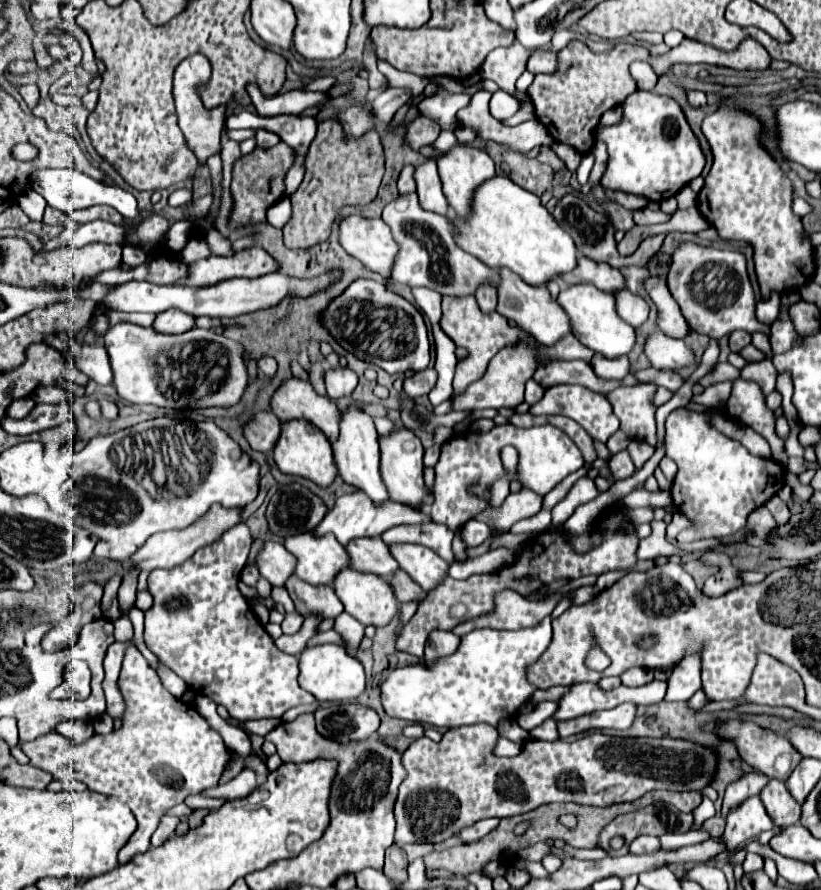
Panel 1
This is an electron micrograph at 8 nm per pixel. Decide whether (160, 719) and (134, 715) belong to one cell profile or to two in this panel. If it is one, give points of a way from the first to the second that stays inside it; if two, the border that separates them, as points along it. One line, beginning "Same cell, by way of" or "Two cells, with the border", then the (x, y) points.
Same cell, by way of (149, 714)

